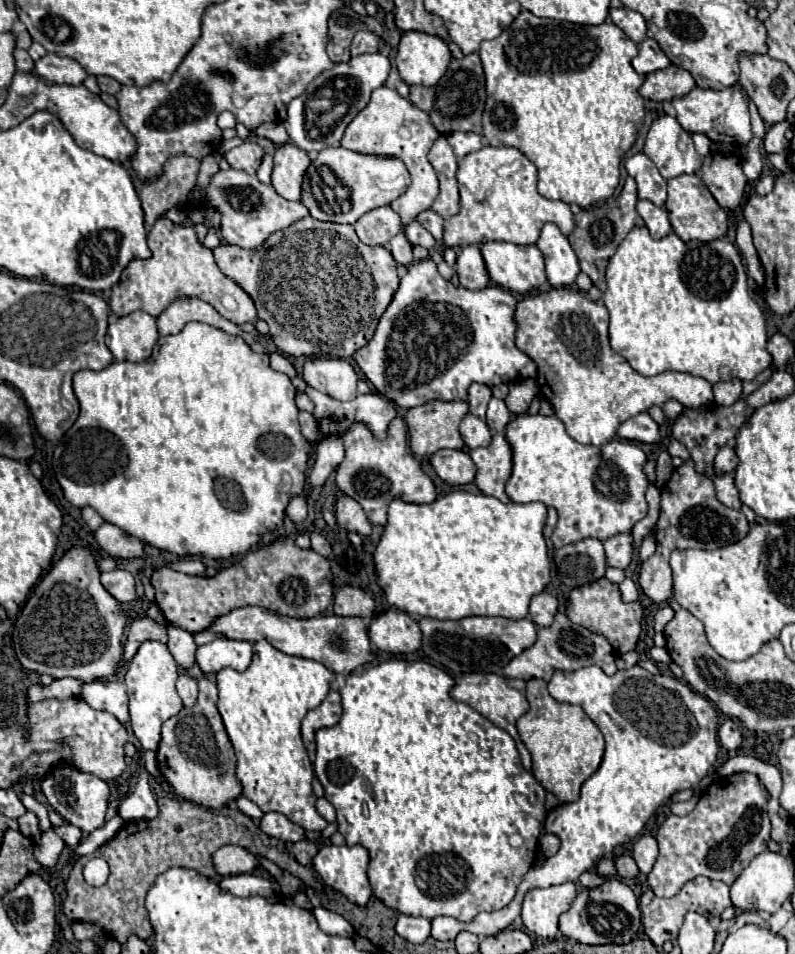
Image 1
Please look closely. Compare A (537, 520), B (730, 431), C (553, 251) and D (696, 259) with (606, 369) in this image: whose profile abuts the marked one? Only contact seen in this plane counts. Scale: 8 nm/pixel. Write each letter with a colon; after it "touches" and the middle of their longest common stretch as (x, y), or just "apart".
A: apart
B: touches (699, 406)
C: touches (563, 286)
D: touches (631, 365)

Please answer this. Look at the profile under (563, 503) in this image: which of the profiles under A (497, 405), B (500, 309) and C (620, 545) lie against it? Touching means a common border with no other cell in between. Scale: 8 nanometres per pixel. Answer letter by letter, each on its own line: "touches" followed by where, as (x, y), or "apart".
A: touches (507, 425)
B: apart
C: touches (616, 534)

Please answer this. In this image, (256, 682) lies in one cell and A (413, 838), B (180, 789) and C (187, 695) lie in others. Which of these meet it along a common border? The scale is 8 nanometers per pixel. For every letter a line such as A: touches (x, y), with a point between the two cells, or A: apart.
A: touches (313, 768)
B: touches (228, 737)
C: apart

